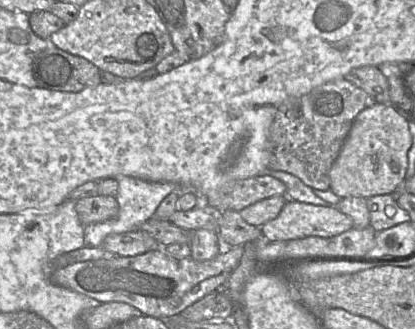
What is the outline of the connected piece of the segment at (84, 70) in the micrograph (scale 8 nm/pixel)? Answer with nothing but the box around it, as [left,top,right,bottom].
[31,44,101,92]

